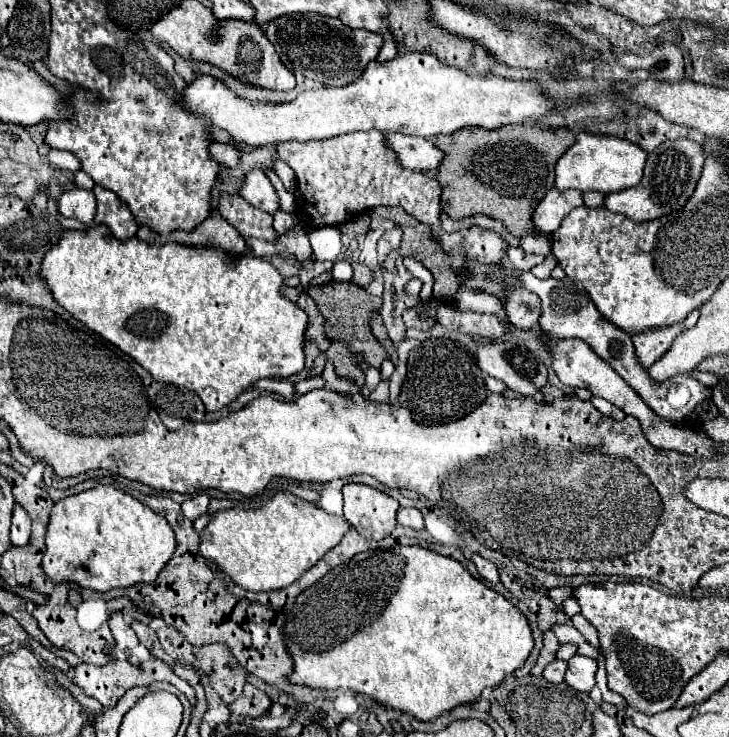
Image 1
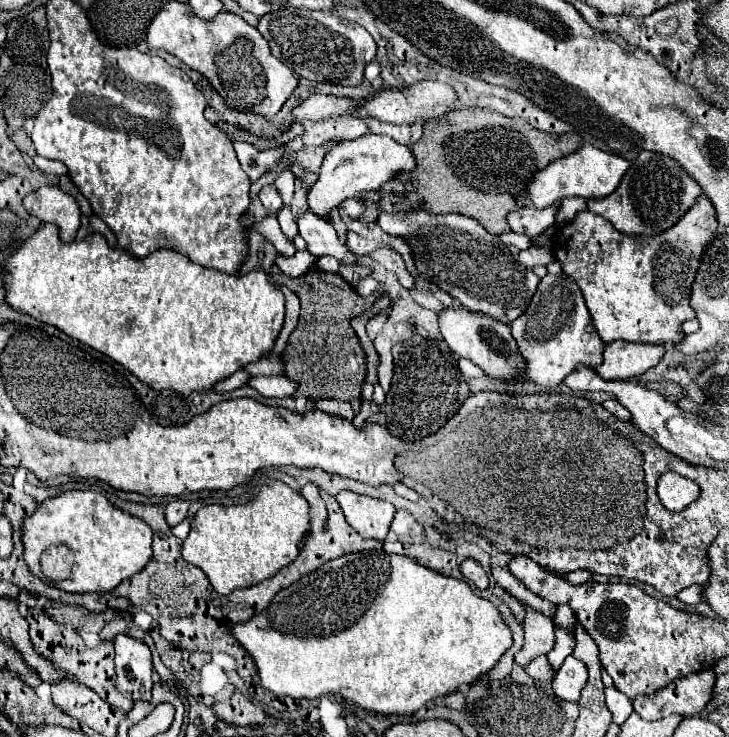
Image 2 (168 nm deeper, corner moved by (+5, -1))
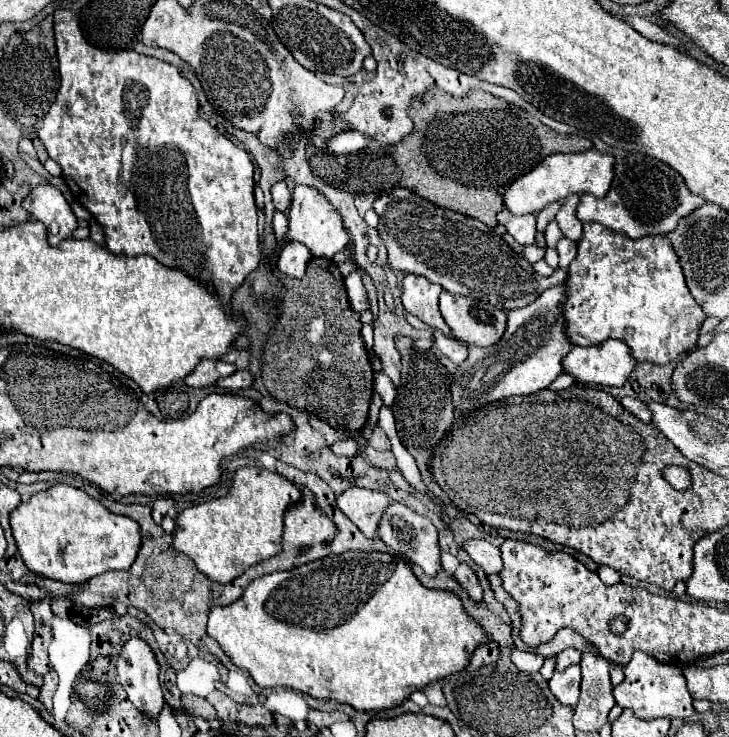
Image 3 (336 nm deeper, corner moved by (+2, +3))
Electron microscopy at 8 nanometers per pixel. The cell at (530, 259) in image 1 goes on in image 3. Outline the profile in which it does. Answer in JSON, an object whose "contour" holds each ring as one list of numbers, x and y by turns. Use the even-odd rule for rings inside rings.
{"contour":[[535,244,523,246,523,256,525,256,531,264,535,264,535,262,543,260,543,256,545,256,545,248,539,248,539,246,535,246]]}

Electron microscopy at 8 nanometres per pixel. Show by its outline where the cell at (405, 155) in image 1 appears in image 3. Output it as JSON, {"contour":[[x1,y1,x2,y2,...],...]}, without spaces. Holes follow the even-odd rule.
{"contour":[[295,186,293,190,293,204,291,204,291,212,289,212,289,232,287,232,289,240,297,240,301,244,305,244,313,256,319,258,333,258,337,252,349,252,351,250,351,238,347,236,343,226,342,218,339,216,339,210,329,204,329,200,315,188,309,186]]}

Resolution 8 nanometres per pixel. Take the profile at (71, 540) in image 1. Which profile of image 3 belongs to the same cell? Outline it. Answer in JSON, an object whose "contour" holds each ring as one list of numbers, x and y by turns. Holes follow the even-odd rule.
{"contour":[[57,484,45,492,33,494,29,502,21,502,21,506,11,512,11,528,19,554,27,568,39,576,53,578,65,584,83,584,95,576,105,574,107,570,127,570,141,550,141,526,135,520,109,512,87,492,67,484]]}

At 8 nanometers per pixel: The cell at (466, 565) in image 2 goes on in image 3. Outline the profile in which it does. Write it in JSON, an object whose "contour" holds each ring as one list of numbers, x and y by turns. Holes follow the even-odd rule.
{"contour":[[461,562,453,576,455,576,455,578,457,578,465,588,467,588,467,592,469,592,469,596,471,596,471,598,475,598,477,602,483,598,481,582,479,582,479,578,477,578,477,574,475,574,475,570,473,570,471,566,467,566,465,562]]}

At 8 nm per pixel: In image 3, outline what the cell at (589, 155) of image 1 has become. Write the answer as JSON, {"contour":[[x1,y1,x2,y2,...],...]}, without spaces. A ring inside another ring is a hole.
{"contour":[[595,148,575,154,551,154,529,174,515,180,505,192,505,204,513,214,537,214,547,204,567,198,569,194,593,194,603,198,615,178,615,158]]}

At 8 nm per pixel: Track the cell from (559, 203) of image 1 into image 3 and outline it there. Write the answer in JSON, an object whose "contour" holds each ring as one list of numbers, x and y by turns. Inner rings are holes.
{"contour":[[509,210,499,212,497,216,499,224,507,228,507,232,519,242,519,244,533,244,535,242,535,214,515,216]]}

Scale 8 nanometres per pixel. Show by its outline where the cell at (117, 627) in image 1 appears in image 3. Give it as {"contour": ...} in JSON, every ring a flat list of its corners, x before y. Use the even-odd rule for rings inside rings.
{"contour":[[131,638,123,644,117,658,117,682,127,692,127,698,149,718,157,718,165,706,159,686,159,664,151,646,141,638]]}

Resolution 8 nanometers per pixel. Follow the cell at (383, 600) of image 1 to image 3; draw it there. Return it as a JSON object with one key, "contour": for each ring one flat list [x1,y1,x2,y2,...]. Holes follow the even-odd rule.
{"contour":[[351,550,339,556,327,556,315,562,309,562,305,566,293,568,293,570,285,570,285,572,273,572,267,574,259,580,253,580,245,594,233,602,231,606,225,608,211,608,209,612,209,624,207,624,207,634,211,638,215,638,221,648,225,650,225,654,229,654,229,658,243,670,247,670,251,674,251,678,255,680,257,686,261,688,275,688,275,686,283,686,283,688,291,688,297,690,301,694,309,694,313,698,321,698,321,700,337,700,337,702,345,702,351,704,357,710,365,710,365,712,379,712,379,710,389,710,395,708,399,704,403,704,413,692,423,690,427,684,443,680,451,674,459,674,461,670,467,668,467,664,471,662,471,654,479,648,491,642,491,638,485,634,483,626,465,612,461,598,451,592,451,590,431,590,425,588,417,576,413,574,411,566,405,564,401,558,391,556,387,552,361,552,361,550]]}

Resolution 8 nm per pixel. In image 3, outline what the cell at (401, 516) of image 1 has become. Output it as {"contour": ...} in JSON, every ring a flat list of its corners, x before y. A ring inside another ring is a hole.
{"contour":[[393,502,389,506,389,512,385,512,383,520,381,520,381,528,379,528,379,538,399,556,419,564,425,574,435,576,437,570,441,570,441,562,439,562,439,546,437,546,437,530,431,524,429,518,419,516,417,512,413,512,411,508,407,508,405,504]]}

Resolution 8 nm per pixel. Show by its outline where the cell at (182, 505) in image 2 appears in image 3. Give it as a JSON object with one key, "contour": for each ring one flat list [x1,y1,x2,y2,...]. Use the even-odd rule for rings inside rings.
{"contour":[[157,498,153,502,153,520,155,524,161,524,163,522,163,516,175,506,175,502,171,498]]}

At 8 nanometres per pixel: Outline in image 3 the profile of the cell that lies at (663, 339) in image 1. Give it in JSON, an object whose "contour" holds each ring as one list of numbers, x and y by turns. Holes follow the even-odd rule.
{"contour":[[607,340,597,346,575,346,565,356,565,372,585,384,621,386,635,370,637,360,627,344,621,340]]}

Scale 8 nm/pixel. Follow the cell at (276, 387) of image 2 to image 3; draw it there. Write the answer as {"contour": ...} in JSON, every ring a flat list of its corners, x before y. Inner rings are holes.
{"contour":[[237,370,233,376,221,378,217,384,223,386,223,388,227,388,227,390,239,390,239,388,253,386,253,382,255,382,253,372,249,372,249,370]]}

